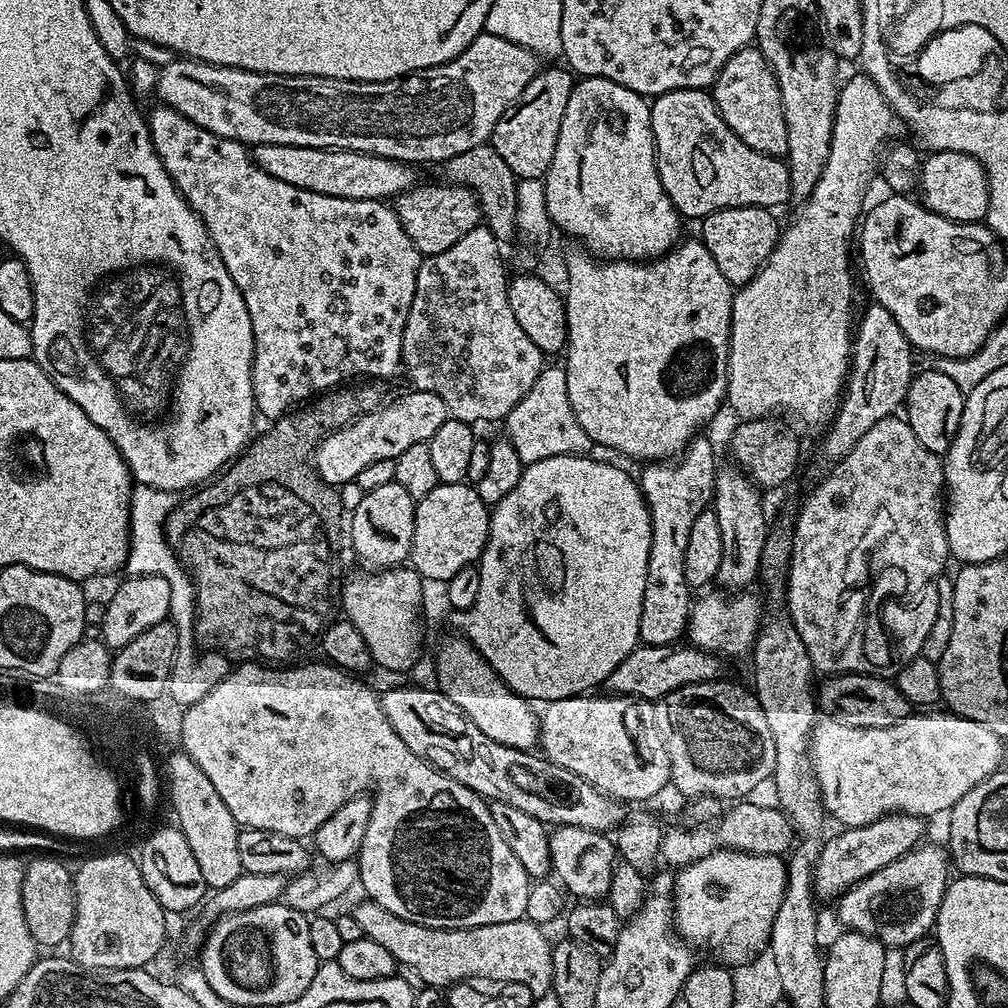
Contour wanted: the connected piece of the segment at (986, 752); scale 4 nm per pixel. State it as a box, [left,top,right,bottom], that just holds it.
[808,712,1004,829]

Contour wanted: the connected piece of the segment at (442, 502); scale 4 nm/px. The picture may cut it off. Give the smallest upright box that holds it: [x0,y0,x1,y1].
[411,483,490,582]

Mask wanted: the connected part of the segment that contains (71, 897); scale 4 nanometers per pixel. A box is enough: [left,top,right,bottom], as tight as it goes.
[23,856,75,950]

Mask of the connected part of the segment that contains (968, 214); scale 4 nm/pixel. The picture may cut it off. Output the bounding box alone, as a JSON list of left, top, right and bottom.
[919,152,990,224]

